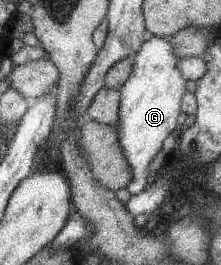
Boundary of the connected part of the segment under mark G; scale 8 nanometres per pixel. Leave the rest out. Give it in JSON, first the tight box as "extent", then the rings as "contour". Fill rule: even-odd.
{"extent":[117,37,186,195],"contour":[[[151,37],[143,42],[136,53],[128,78],[119,92],[117,111],[117,142],[121,144],[122,155],[129,164],[130,179],[126,190],[130,195],[142,193],[148,174],[148,164],[160,150],[164,138],[176,128],[176,116],[180,114],[180,96],[186,94],[185,81],[177,70],[179,59],[168,38]]]}

